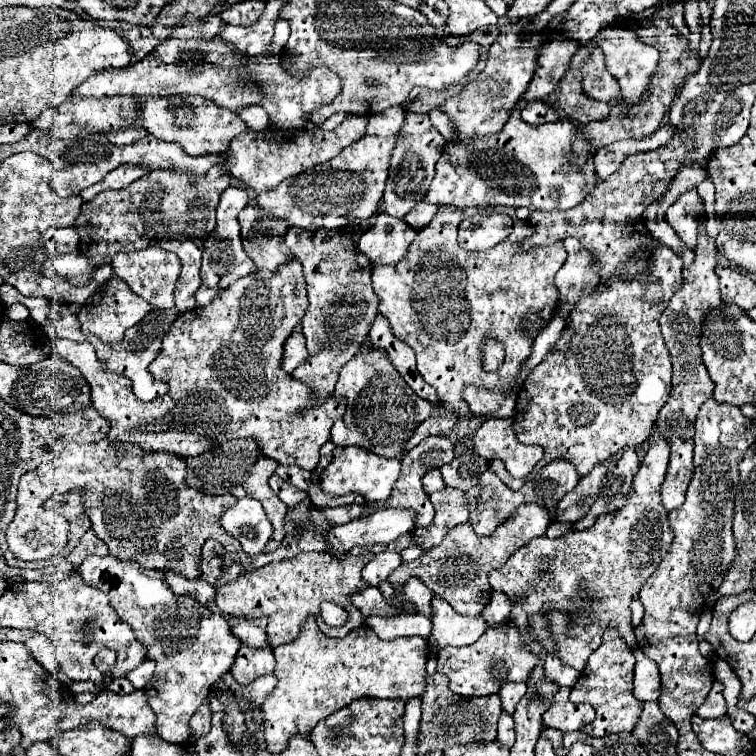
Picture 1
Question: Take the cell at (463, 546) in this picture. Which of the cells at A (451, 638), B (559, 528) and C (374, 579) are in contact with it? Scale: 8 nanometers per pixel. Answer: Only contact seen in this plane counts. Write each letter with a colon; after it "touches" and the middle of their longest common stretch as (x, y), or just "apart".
A: touches (455, 610)
B: touches (547, 527)
C: touches (393, 570)

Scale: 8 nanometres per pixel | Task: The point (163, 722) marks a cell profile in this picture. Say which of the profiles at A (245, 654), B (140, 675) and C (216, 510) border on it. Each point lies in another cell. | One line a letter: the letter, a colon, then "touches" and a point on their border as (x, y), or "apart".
A: touches (235, 658)
B: touches (153, 671)
C: touches (137, 562)

